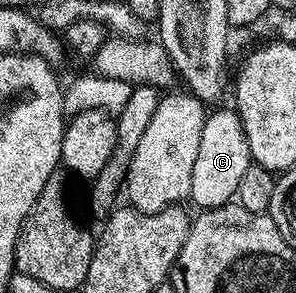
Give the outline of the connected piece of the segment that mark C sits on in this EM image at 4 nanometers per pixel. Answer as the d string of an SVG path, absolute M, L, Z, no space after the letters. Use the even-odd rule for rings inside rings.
M231 106L212 111L201 130L201 150L197 150L197 163L193 165L190 203L195 203L199 210L219 208L222 204L232 203L241 186L241 178L252 162L249 142L245 138L238 112Z

